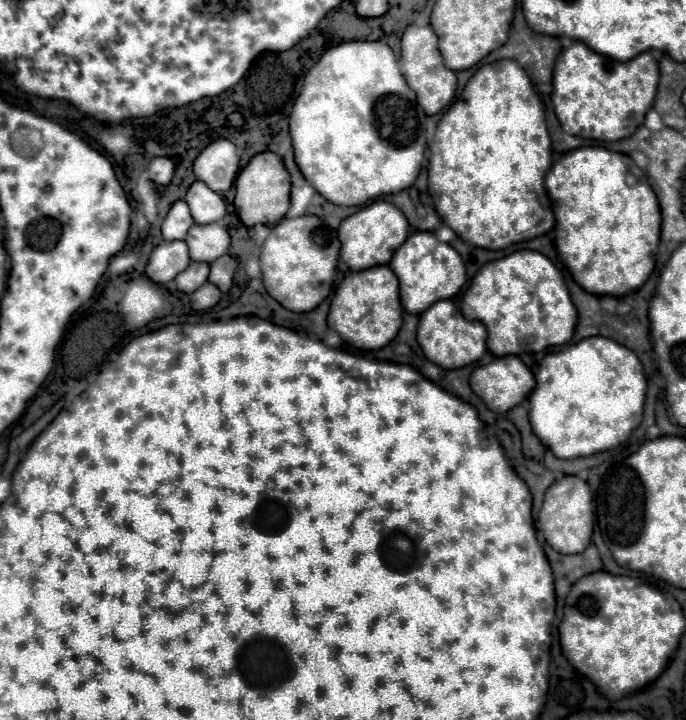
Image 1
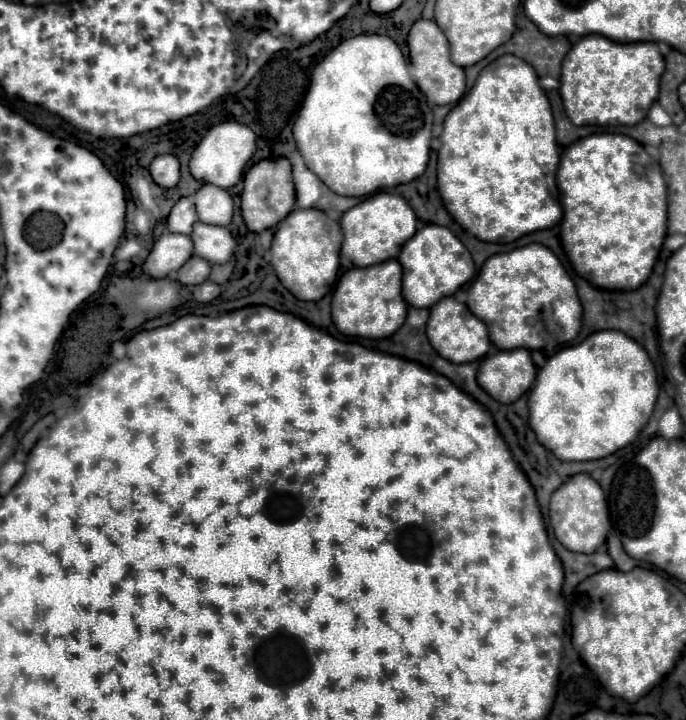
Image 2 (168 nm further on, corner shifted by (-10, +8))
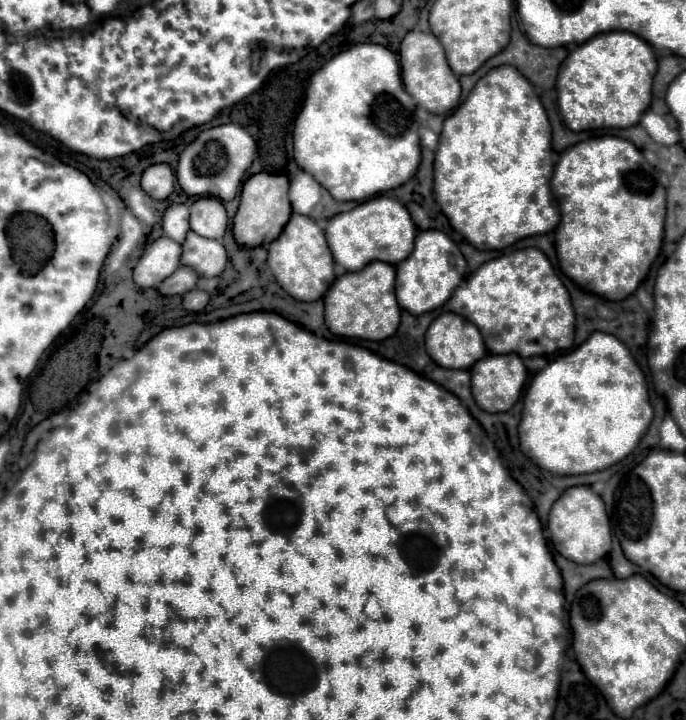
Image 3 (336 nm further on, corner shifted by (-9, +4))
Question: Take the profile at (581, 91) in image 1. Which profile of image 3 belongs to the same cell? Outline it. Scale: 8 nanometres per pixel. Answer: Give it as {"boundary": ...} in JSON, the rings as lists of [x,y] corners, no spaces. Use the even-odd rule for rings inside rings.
{"boundary":[[[606,32],[578,46],[560,66],[556,78],[558,108],[566,127],[574,132],[598,130],[598,128],[628,128],[640,122],[640,116],[650,106],[652,78],[656,74],[656,56],[650,44],[632,32]]]}

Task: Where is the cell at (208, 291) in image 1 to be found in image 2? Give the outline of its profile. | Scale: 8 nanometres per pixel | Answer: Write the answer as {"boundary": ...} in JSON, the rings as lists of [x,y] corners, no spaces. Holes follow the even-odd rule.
{"boundary":[[[207,280],[207,282],[203,282],[203,284],[199,284],[199,286],[193,288],[193,298],[197,302],[211,302],[219,294],[221,294],[221,286],[215,284],[215,282],[211,282],[211,280]]]}

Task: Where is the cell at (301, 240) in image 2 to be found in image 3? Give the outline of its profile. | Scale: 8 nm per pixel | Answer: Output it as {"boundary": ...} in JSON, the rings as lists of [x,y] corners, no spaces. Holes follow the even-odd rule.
{"boundary":[[[292,214],[290,222],[284,226],[278,240],[268,248],[268,268],[274,274],[276,282],[296,300],[314,302],[330,288],[334,282],[334,260],[326,244],[324,230],[308,216]]]}

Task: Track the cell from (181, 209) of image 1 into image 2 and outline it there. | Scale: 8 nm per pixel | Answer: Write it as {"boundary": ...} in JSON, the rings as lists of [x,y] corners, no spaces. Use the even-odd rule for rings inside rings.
{"boundary":[[[193,196],[181,198],[181,200],[171,208],[171,214],[169,214],[169,218],[167,218],[169,232],[181,232],[181,234],[191,234],[191,228],[193,228],[195,222],[197,222],[197,216],[195,216]]]}

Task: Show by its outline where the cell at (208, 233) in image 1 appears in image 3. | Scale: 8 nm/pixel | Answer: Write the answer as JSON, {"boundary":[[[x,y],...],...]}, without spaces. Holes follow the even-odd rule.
{"boundary":[[[188,232],[186,242],[182,244],[182,256],[180,264],[194,268],[198,276],[220,276],[226,266],[226,250],[218,240],[210,240],[204,236],[198,236],[196,232]]]}

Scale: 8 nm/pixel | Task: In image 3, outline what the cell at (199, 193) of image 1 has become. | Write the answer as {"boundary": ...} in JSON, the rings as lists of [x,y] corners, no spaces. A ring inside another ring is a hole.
{"boundary":[[[200,198],[190,206],[190,228],[212,240],[222,240],[228,226],[228,216],[220,200]]]}

